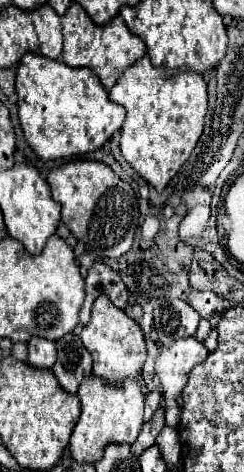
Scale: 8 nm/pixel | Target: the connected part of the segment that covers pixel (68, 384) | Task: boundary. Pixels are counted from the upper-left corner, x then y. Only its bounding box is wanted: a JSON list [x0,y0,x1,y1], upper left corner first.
[51,334,91,394]

